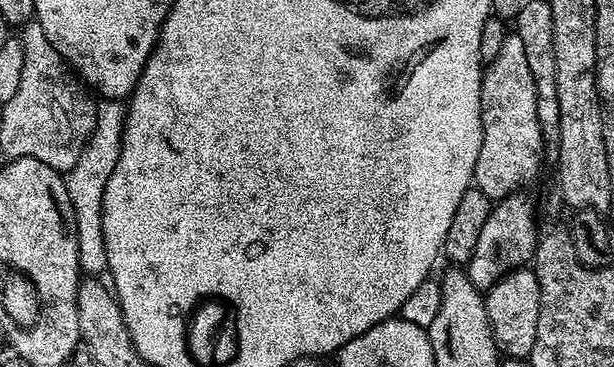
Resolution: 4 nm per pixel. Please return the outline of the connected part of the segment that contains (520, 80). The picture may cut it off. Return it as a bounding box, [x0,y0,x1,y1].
[474,34,545,202]

